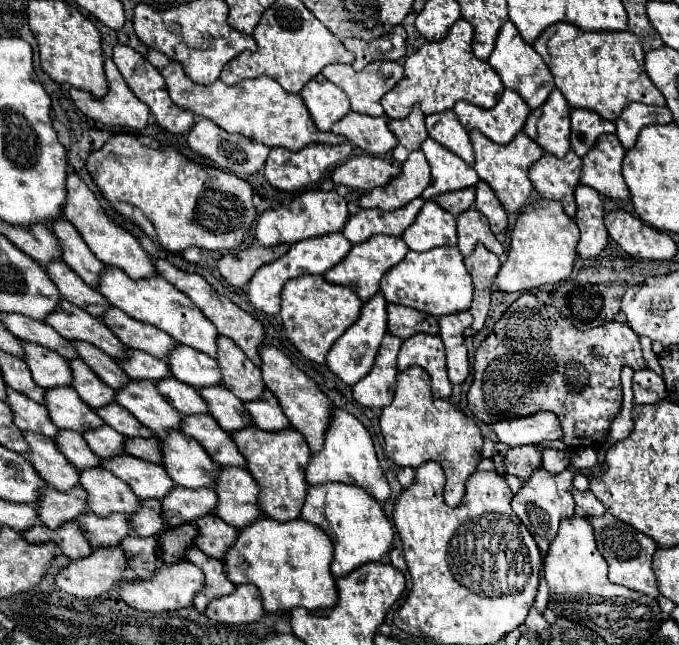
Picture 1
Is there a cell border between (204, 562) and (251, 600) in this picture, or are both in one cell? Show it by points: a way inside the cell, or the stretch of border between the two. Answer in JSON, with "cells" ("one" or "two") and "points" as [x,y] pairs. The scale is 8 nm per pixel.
{"cells":"two","points":[[205,614],[209,603],[212,603],[213,599],[231,595],[231,593],[235,592],[236,586]]}

